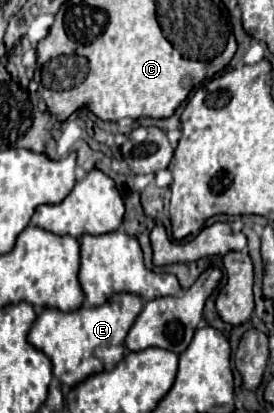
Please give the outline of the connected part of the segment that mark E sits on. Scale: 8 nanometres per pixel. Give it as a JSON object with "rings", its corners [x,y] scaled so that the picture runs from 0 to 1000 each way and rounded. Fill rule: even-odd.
{"rings":[[[420,709],[361,743],[288,743],[274,753],[223,753],[157,743],[120,777],[99,811],[106,831],[150,845],[193,879],[193,908],[245,937],[296,927],[310,913],[398,898],[456,860],[456,816],[485,777],[522,748],[522,729],[493,709]]]}

